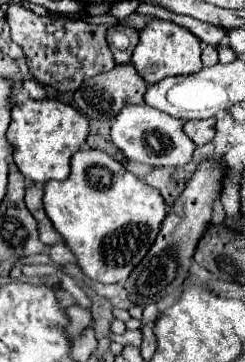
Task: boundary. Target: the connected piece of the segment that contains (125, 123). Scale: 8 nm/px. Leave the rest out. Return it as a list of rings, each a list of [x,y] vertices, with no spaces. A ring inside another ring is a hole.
[[[147,103],[123,107],[111,125],[111,139],[127,159],[141,161],[151,167],[181,167],[191,161],[195,151],[195,143],[183,133],[183,121],[149,107]]]

